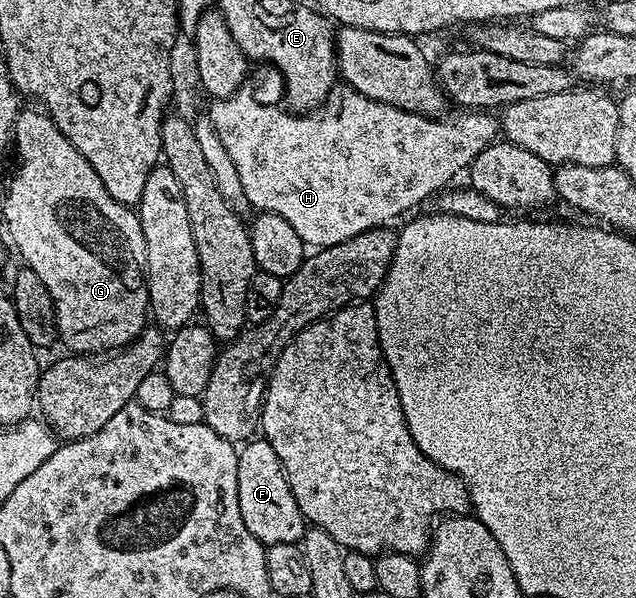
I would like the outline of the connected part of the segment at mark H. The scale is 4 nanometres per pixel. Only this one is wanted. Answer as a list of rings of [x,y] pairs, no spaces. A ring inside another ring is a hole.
[[[261,65],[235,93],[210,102],[213,104],[207,108],[207,114],[235,161],[251,207],[283,217],[313,249],[339,245],[373,227],[392,224],[392,219],[400,215],[408,216],[408,211],[428,195],[433,197],[446,190],[460,171],[462,174],[473,164],[476,155],[499,139],[498,116],[485,109],[461,113],[452,123],[449,117],[417,115],[368,99],[348,85],[338,86],[315,113],[294,113],[282,106],[282,99],[281,74],[272,66]]]

